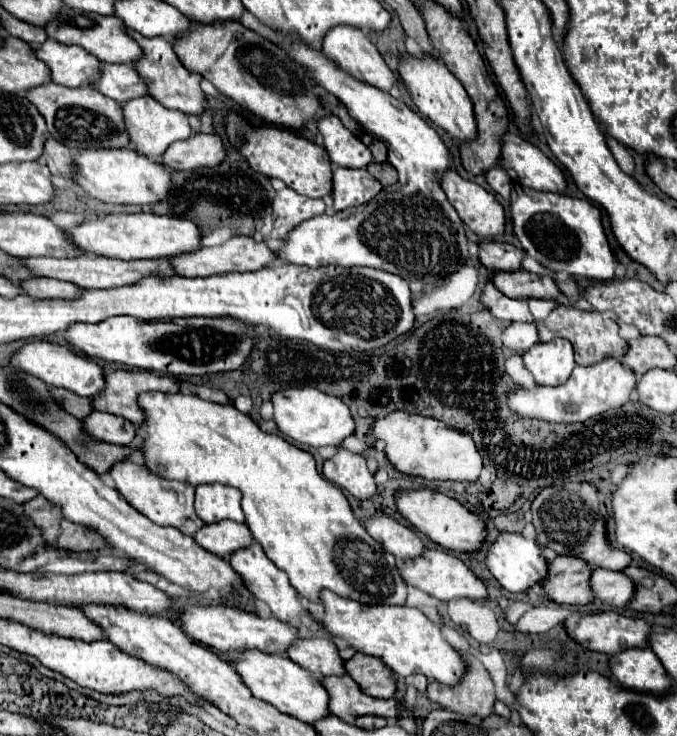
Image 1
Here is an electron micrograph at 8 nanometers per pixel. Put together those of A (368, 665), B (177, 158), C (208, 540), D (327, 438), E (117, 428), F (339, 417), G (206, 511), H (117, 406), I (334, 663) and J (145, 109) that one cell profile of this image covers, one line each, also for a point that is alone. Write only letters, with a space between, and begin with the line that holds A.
A
B
C
D F
E
G
H
I
J

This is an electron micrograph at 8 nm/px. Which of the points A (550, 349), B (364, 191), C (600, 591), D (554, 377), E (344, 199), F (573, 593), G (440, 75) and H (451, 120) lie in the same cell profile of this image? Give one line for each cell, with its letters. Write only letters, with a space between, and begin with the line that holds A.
A D
B E
C
F
G H

